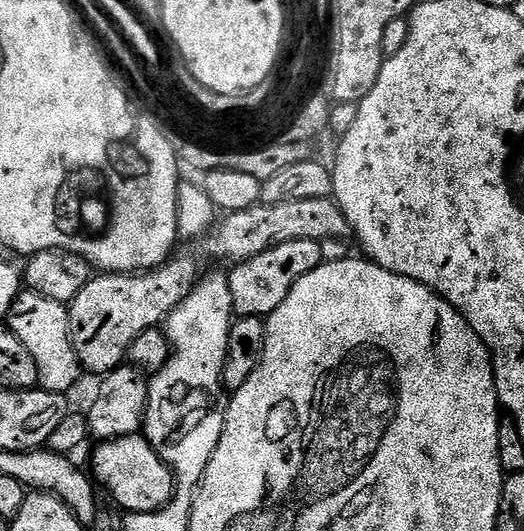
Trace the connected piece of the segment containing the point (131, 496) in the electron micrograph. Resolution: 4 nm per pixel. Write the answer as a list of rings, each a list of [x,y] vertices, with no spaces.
[[[143,434],[105,440],[95,447],[90,475],[101,489],[104,487],[112,495],[112,500],[118,507],[124,508],[125,513],[157,512],[172,500],[176,493],[176,477]]]

